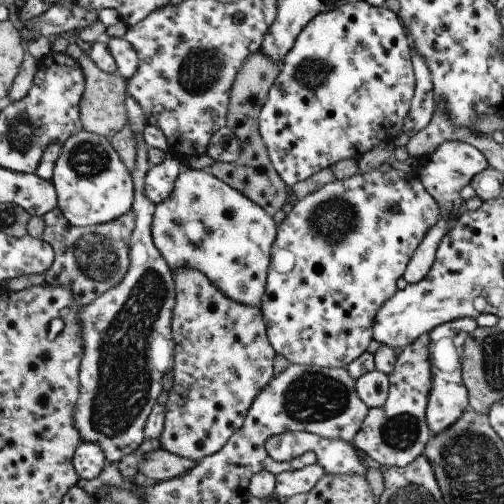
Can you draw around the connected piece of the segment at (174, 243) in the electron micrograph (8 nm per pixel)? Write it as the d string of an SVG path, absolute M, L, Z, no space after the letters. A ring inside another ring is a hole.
M183 168L172 194L155 206L151 233L172 272L178 267L198 269L228 298L259 306L277 226L263 208L240 191L206 171Z

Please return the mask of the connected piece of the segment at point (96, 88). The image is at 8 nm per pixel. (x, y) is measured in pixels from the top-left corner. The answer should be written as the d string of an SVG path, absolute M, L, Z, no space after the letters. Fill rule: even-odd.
M82 55L78 62L82 67L85 78L85 89L79 104L83 130L111 139L128 124L127 108L125 107L125 100L128 96L127 80L124 80L119 74L100 70L88 55Z

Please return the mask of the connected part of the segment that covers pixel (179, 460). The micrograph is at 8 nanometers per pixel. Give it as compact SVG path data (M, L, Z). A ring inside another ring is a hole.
M163 448L147 454L139 472L142 477L154 479L161 483L176 477L181 477L184 473L192 470L198 464L191 458L172 454Z

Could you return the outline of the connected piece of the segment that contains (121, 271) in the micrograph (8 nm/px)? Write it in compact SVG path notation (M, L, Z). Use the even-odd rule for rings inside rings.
M59 207L47 212L42 220L45 228L41 236L55 252L52 266L43 274L46 284L65 287L72 293L74 304L83 307L116 286L129 269L131 234L135 227L135 214L130 209L120 218L87 227L75 227L68 222Z

